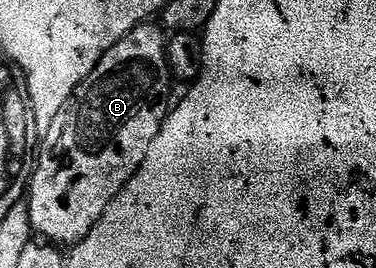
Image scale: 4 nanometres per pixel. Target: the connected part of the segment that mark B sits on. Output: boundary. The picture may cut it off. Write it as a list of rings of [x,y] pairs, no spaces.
[[[145,22],[139,24],[137,28],[130,30],[130,34],[126,34],[121,38],[117,44],[110,46],[110,50],[106,50],[106,54],[98,62],[98,66],[94,66],[92,73],[76,87],[74,94],[68,99],[68,104],[65,106],[64,111],[52,123],[50,130],[39,145],[38,159],[33,167],[30,187],[26,193],[26,203],[33,233],[37,237],[45,236],[43,239],[51,242],[53,245],[63,246],[62,244],[68,244],[67,246],[75,246],[88,237],[92,227],[104,217],[104,211],[110,207],[114,197],[128,185],[128,179],[134,175],[138,170],[138,166],[146,158],[154,138],[158,138],[158,130],[164,125],[164,119],[168,117],[170,111],[168,95],[172,92],[172,84],[174,85],[172,71],[168,69],[168,40],[166,39],[165,29],[159,23],[156,23],[157,25],[152,23]]]

